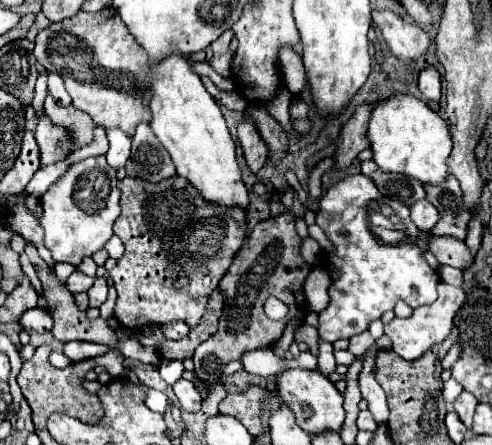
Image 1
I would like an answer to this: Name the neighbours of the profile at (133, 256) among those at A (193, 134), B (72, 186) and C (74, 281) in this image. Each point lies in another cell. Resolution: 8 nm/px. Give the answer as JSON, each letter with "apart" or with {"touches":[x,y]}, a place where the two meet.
{"A":{"touches":[204,198]},"B":{"touches":[119,207]},"C":"apart"}

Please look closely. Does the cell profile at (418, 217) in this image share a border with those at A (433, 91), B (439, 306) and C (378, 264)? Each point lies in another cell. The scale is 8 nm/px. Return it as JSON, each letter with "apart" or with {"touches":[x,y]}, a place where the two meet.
{"A":"apart","B":"apart","C":{"touches":[412,221]}}

